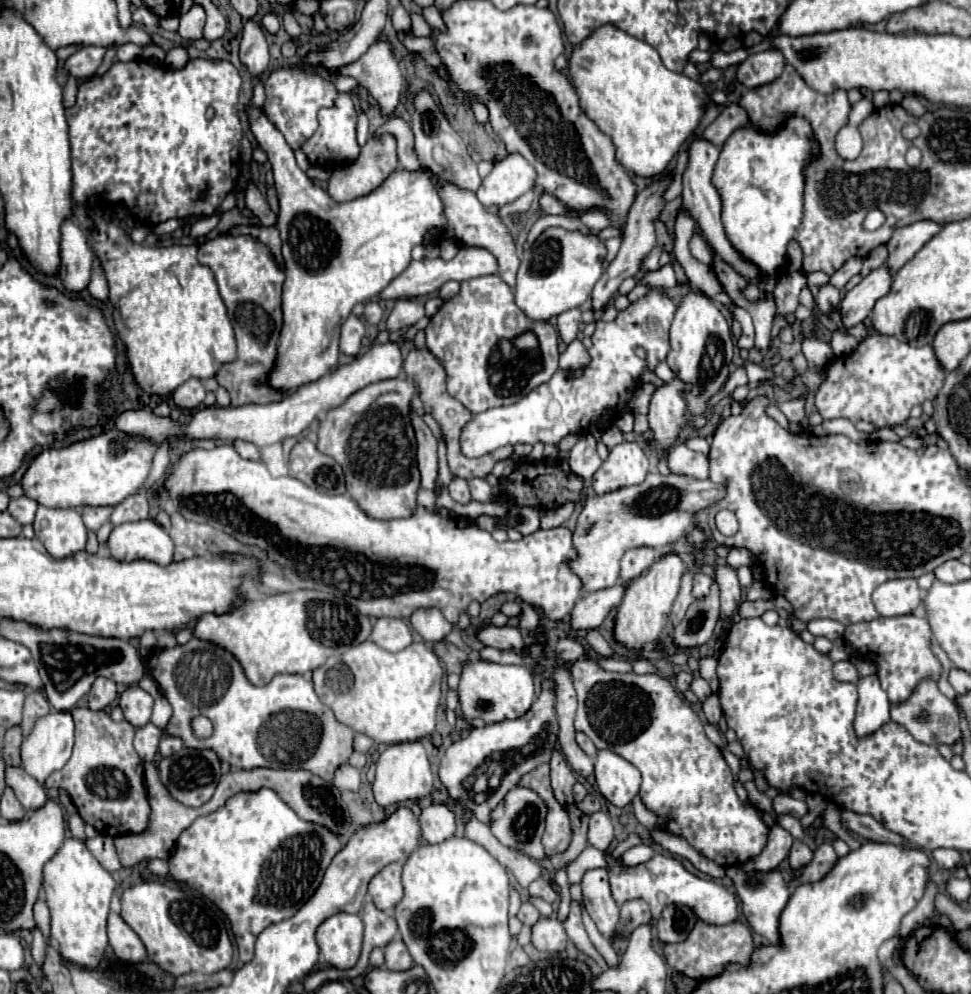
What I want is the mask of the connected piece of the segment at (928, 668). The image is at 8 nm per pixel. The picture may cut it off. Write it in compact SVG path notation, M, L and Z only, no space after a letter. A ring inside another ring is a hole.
M916 615L902 617L876 617L872 621L846 625L844 641L866 661L876 665L876 675L880 679L882 689L888 693L892 705L900 705L910 699L910 695L918 689L922 681L940 681L942 663L932 653L932 629L928 619L920 619Z

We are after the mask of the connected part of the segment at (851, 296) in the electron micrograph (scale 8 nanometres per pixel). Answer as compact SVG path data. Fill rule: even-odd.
M882 265L880 269L874 269L868 277L864 277L852 291L846 293L846 297L840 303L840 315L846 329L864 323L866 317L870 317L874 303L890 293L894 275L890 273L888 265Z

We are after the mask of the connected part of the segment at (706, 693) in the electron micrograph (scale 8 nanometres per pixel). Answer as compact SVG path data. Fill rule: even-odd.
M694 677L694 681L692 681L692 685L690 685L690 689L692 689L692 693L700 699L700 701L704 701L704 699L708 699L710 695L712 695L712 689L710 689L710 685L702 679L702 677Z

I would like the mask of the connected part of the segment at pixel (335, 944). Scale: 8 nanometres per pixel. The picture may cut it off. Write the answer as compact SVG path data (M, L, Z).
M338 913L318 927L318 945L324 961L336 969L350 969L362 953L364 923L358 915Z

